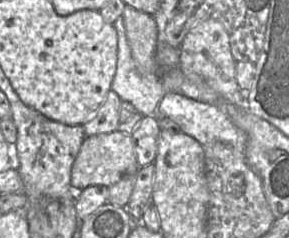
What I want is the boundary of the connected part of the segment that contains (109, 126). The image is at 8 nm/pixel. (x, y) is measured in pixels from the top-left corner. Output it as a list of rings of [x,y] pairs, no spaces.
[[[109,90],[103,103],[93,116],[82,126],[85,136],[104,134],[116,131],[119,126],[119,109],[122,101],[112,90]]]

